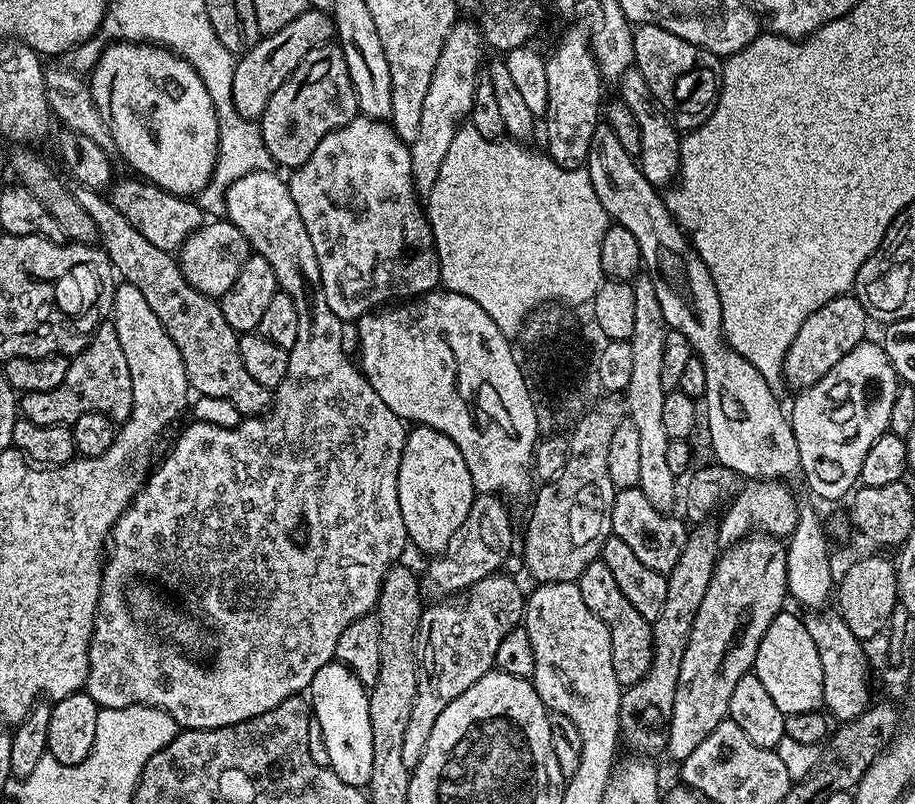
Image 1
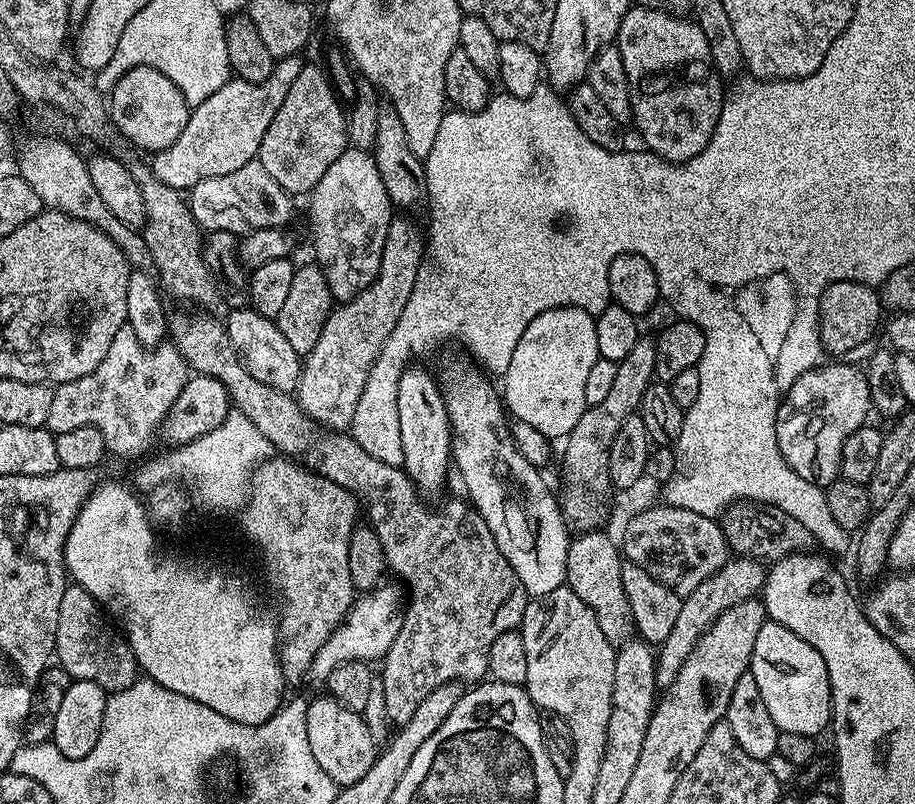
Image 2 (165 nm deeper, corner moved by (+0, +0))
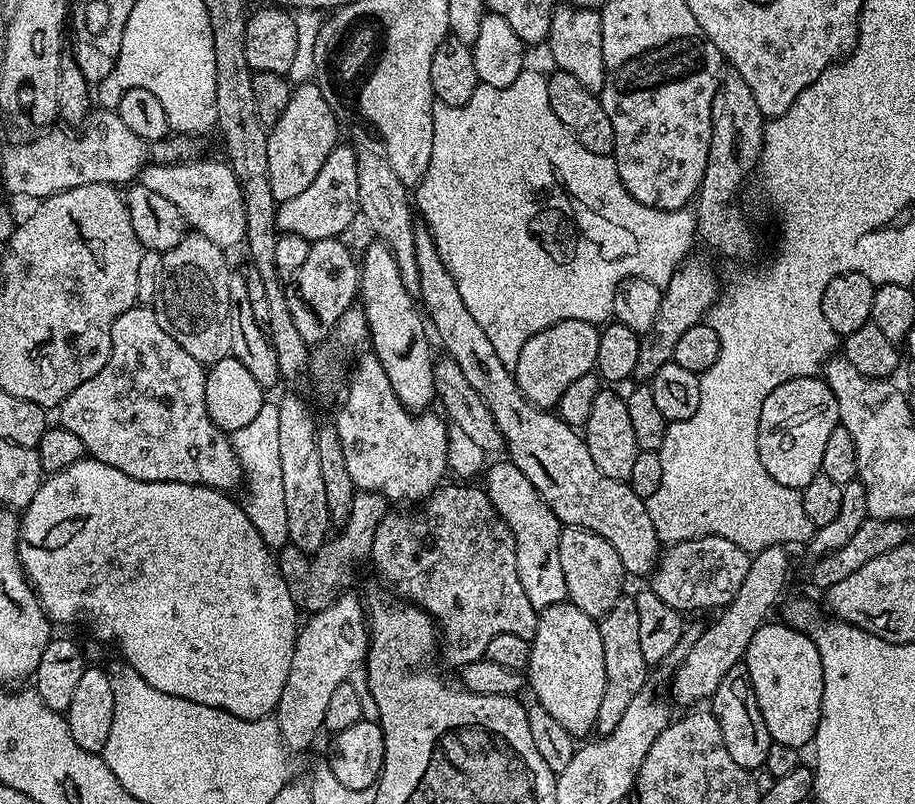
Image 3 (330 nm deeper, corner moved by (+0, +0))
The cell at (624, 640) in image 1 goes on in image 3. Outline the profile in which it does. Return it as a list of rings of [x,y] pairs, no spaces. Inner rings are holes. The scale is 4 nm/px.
[[[561,527],[558,559],[562,562],[562,574],[566,574],[567,603],[578,606],[582,614],[593,618],[604,616],[625,595],[624,563],[622,558],[618,558],[618,550],[614,550],[606,538],[585,528]]]

